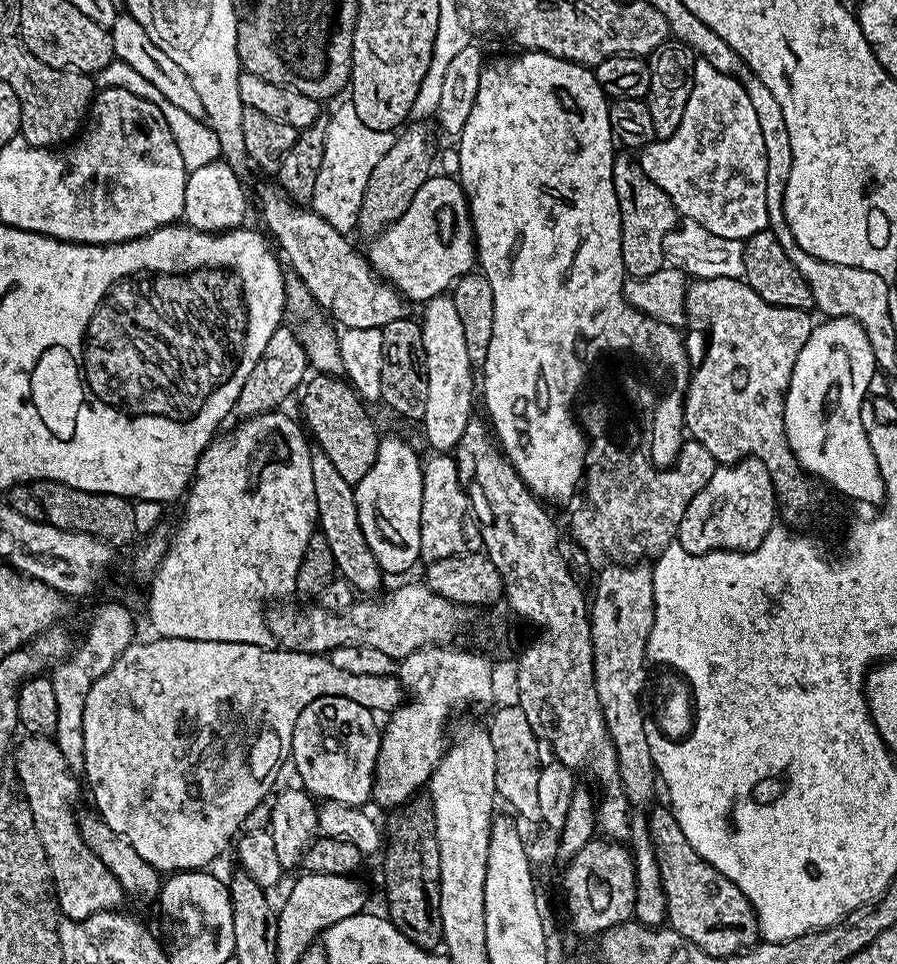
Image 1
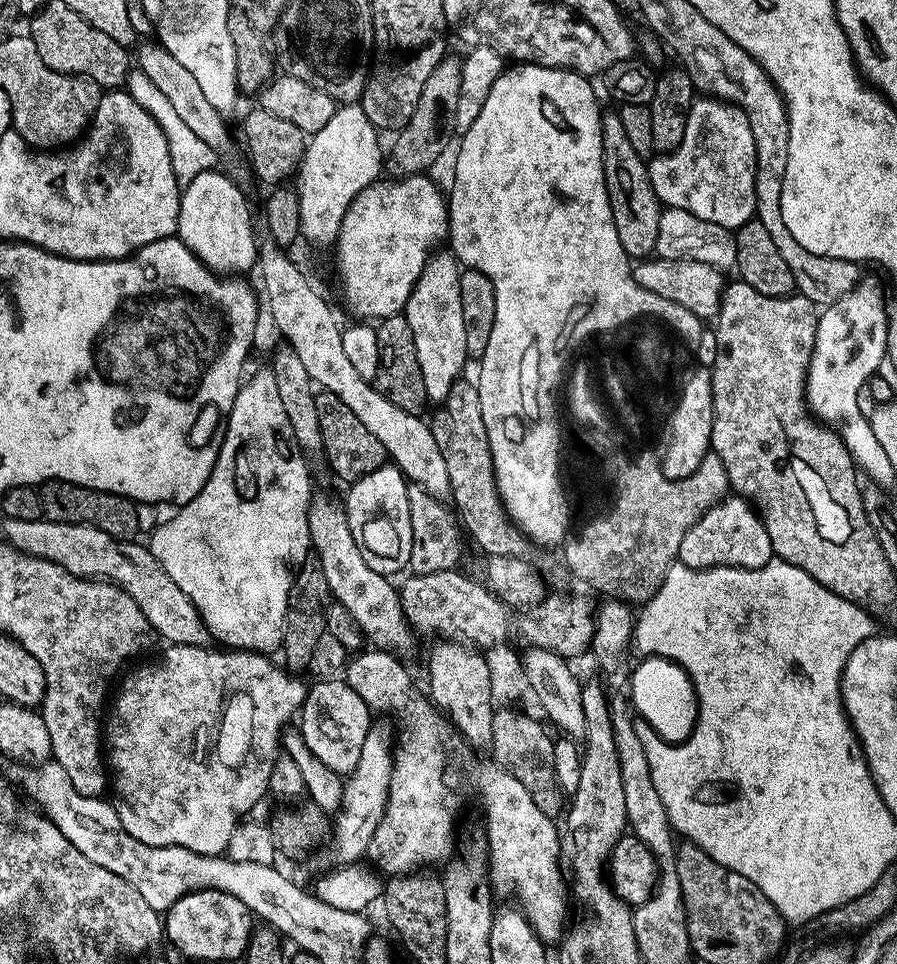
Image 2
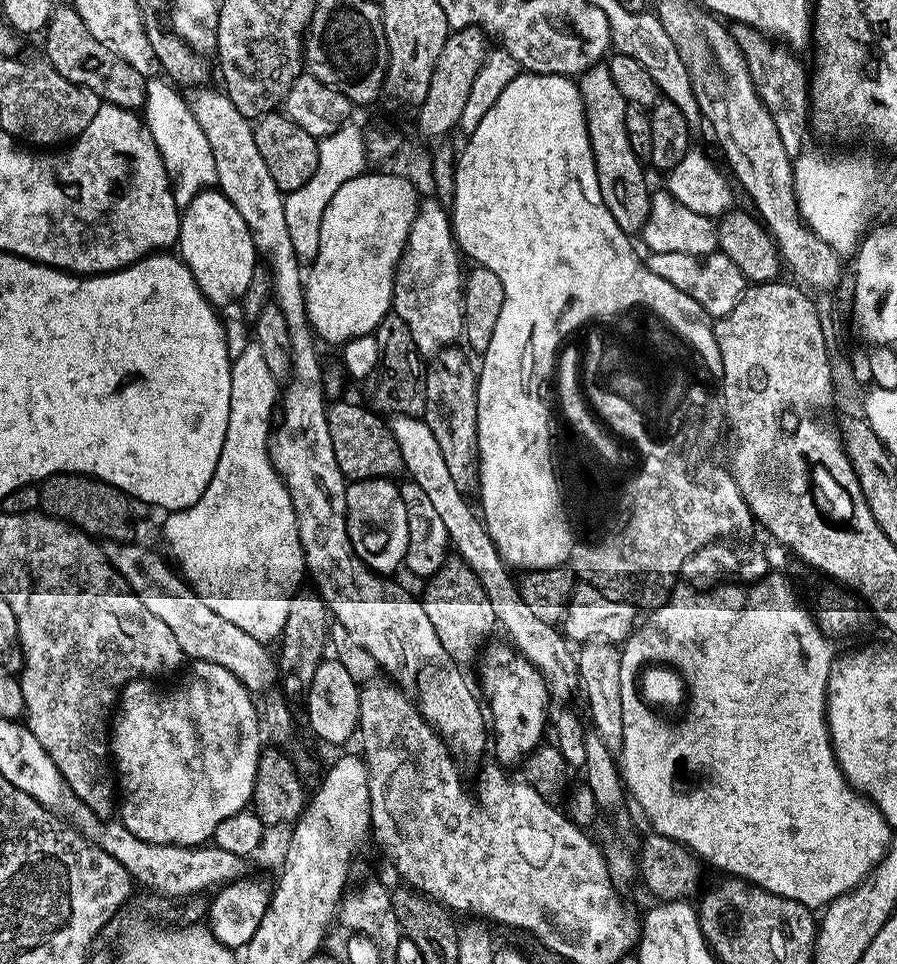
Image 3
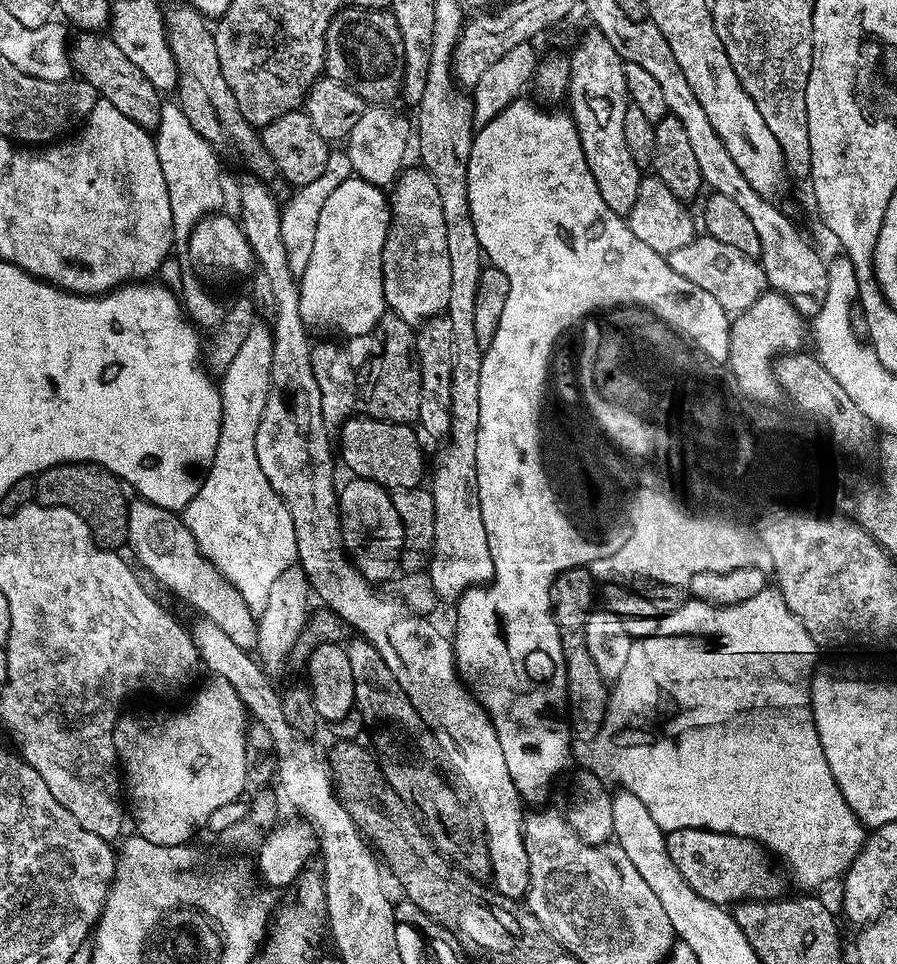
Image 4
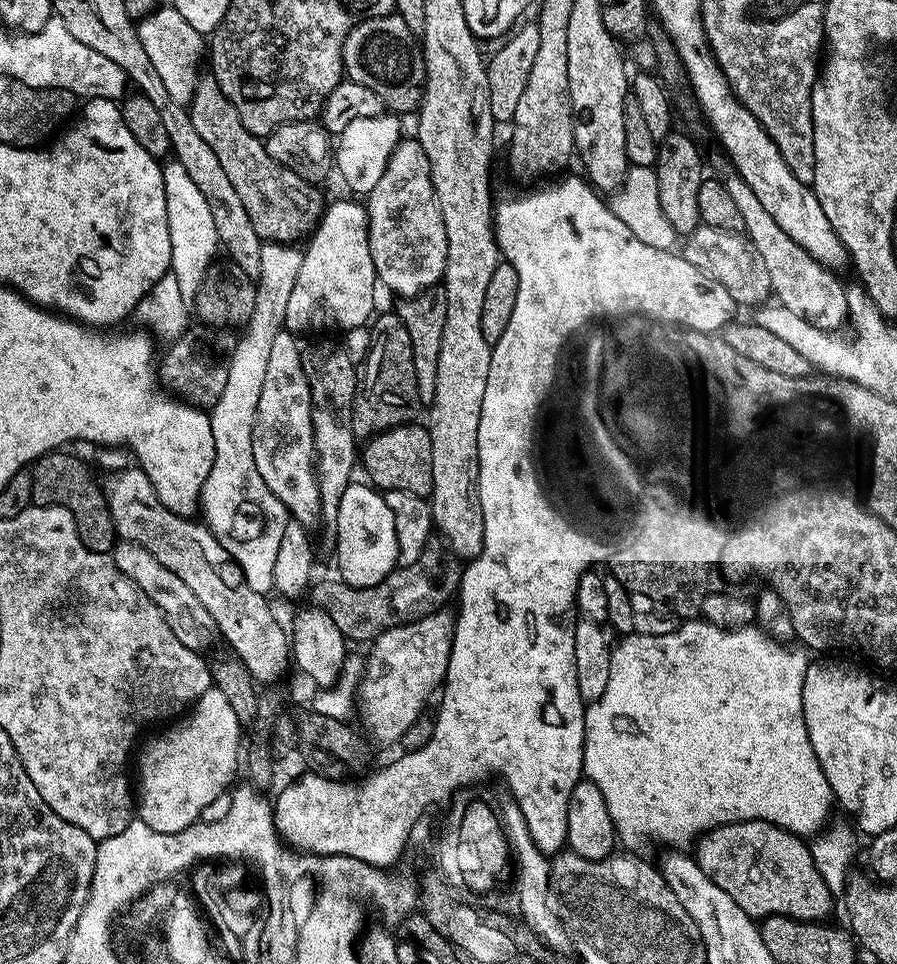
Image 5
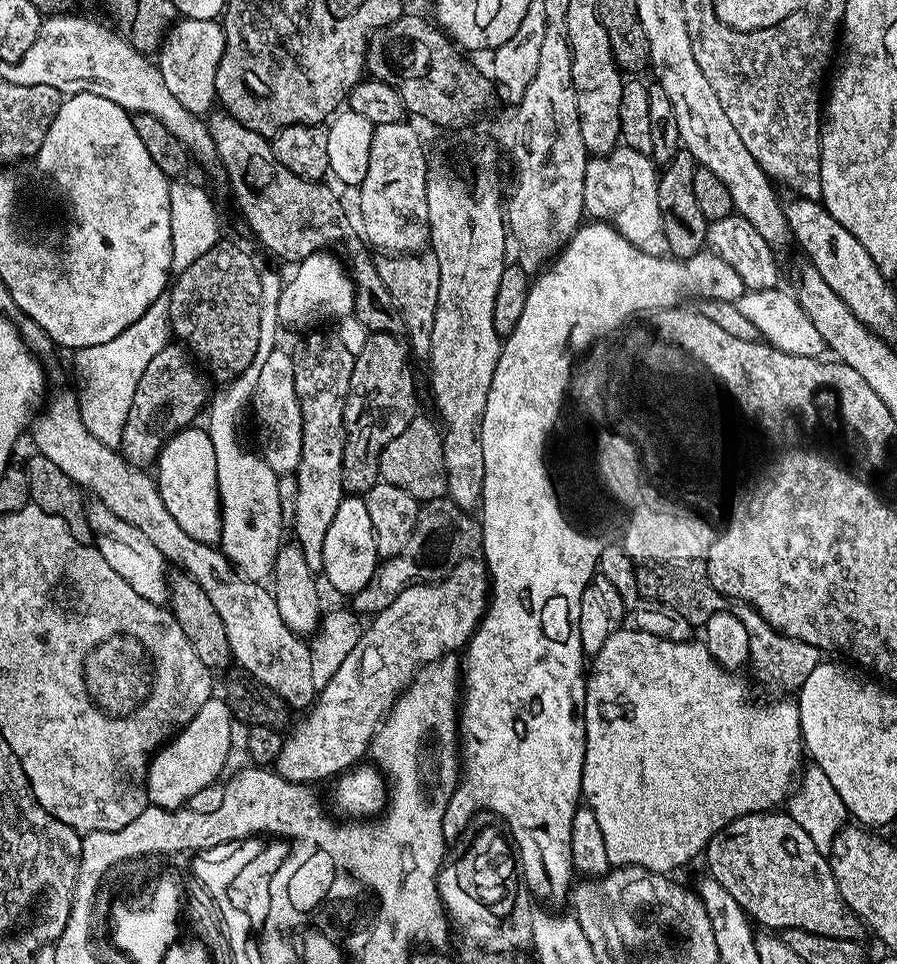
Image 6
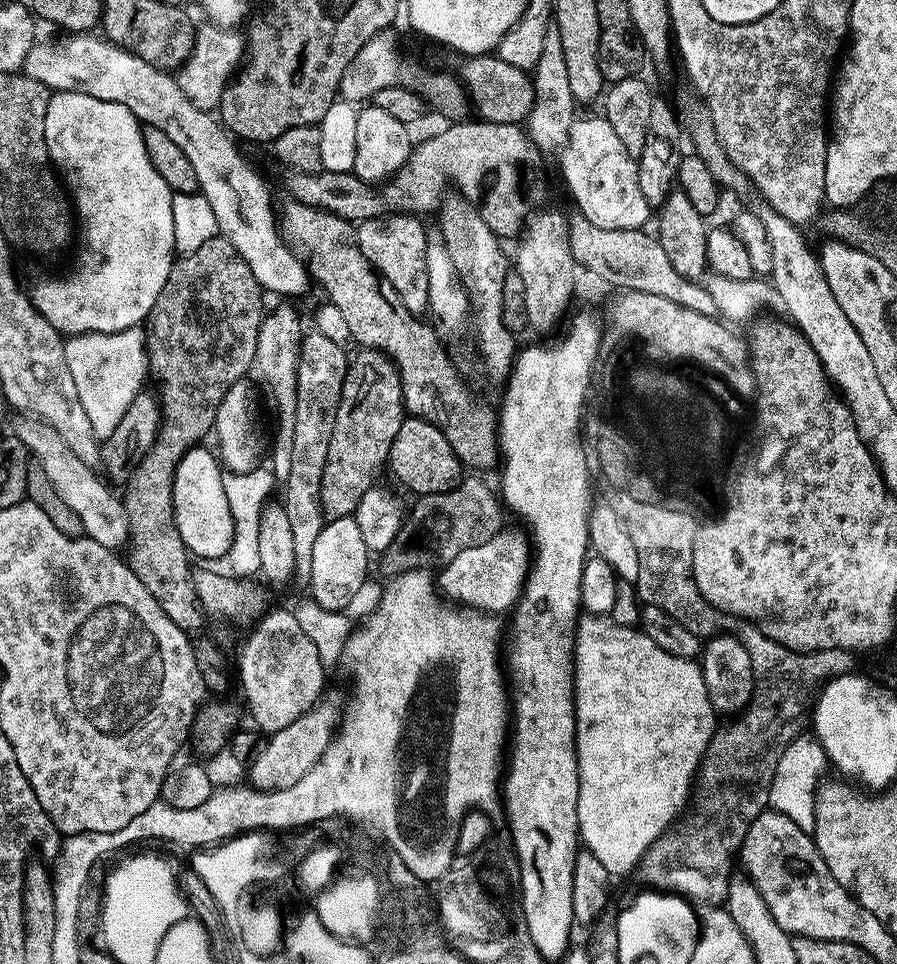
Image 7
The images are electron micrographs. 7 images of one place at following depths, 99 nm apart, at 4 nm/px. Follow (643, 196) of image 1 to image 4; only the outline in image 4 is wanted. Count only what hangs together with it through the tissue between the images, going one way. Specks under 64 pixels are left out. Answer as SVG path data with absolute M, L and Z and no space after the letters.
M589 27L587 31L580 45L570 54L572 69L566 100L572 103L570 115L576 123L590 174L594 174L594 182L598 182L598 194L602 194L602 202L606 202L614 214L627 217L638 202L642 169L630 155L630 149L626 147L626 134L622 131L630 103L624 73L626 61L620 57L618 50L614 50L614 46L610 46L610 42L606 42L598 29Z

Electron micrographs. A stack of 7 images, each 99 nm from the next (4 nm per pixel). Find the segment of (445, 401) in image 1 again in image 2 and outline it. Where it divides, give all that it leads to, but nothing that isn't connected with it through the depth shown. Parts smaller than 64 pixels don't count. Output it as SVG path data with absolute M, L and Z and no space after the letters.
M440 251L429 255L402 313L410 322L410 330L414 334L414 350L418 350L418 366L422 366L422 382L426 382L426 394L432 402L442 402L448 397L457 380L461 379L463 372L460 371L463 370L464 363L469 363L470 360L466 350L466 325L462 323L462 293L458 286L462 265L451 251Z

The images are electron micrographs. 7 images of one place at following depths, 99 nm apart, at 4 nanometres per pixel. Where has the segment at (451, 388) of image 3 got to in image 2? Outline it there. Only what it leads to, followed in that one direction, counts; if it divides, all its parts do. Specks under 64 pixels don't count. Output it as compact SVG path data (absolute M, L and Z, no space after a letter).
M461 378L450 390L450 394L439 405L436 417L431 417L430 427L434 434L434 442L438 442L438 450L442 450L442 458L446 458L446 475L450 477L450 497L463 531L485 552L485 557L491 558L498 555L523 557L530 541L508 517L500 495L496 493L496 475L494 474L494 458L490 454L490 438L486 434L486 422L482 422L482 402L478 398L475 383Z

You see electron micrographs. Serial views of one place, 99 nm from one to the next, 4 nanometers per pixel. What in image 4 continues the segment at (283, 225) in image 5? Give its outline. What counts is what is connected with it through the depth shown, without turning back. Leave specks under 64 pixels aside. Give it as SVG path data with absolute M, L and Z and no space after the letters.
M187 2L165 7L163 13L170 54L174 54L174 66L178 70L174 96L182 114L186 114L190 126L194 126L194 130L198 130L198 134L202 134L202 138L206 138L217 153L234 152L244 159L253 177L271 181L271 176L274 176L272 159L262 146L259 131L242 118L242 110L230 86L226 86L222 65L218 63L216 38L209 21Z

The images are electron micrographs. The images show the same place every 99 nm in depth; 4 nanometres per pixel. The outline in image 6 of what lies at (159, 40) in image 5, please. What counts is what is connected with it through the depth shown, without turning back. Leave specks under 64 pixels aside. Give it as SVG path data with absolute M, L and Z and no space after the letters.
M180 18L168 28L158 49L158 67L170 94L174 94L174 98L178 98L178 103L186 106L190 114L200 118L213 111L217 103L216 67L223 53L224 41L218 38L216 20Z

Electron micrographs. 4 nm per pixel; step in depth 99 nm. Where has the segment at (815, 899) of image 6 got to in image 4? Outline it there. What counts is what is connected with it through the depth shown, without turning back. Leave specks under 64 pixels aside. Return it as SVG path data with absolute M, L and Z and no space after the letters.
M703 830L667 833L668 853L682 878L702 898L721 906L731 900L760 900L781 895L780 880L764 861L765 849L755 840Z

